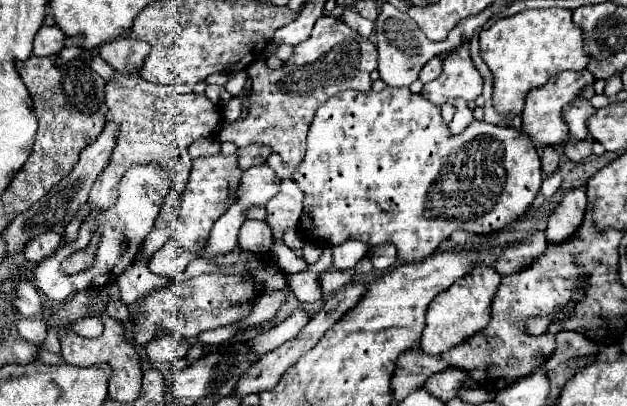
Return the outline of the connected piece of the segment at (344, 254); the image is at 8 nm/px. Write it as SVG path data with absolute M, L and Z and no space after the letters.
M347 240L343 244L333 246L332 264L336 270L353 268L365 254L369 252L369 246L359 240Z

